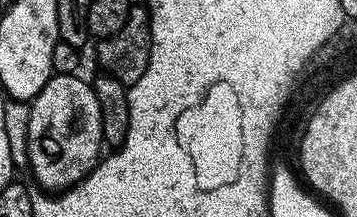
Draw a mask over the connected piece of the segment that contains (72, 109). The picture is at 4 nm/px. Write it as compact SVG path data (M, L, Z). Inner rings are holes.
M54 74L43 92L39 92L39 96L35 96L29 103L25 151L29 153L28 169L33 170L36 185L46 192L60 192L76 186L96 168L103 154L101 146L103 147L101 113L92 85L88 81L84 82L77 74Z

